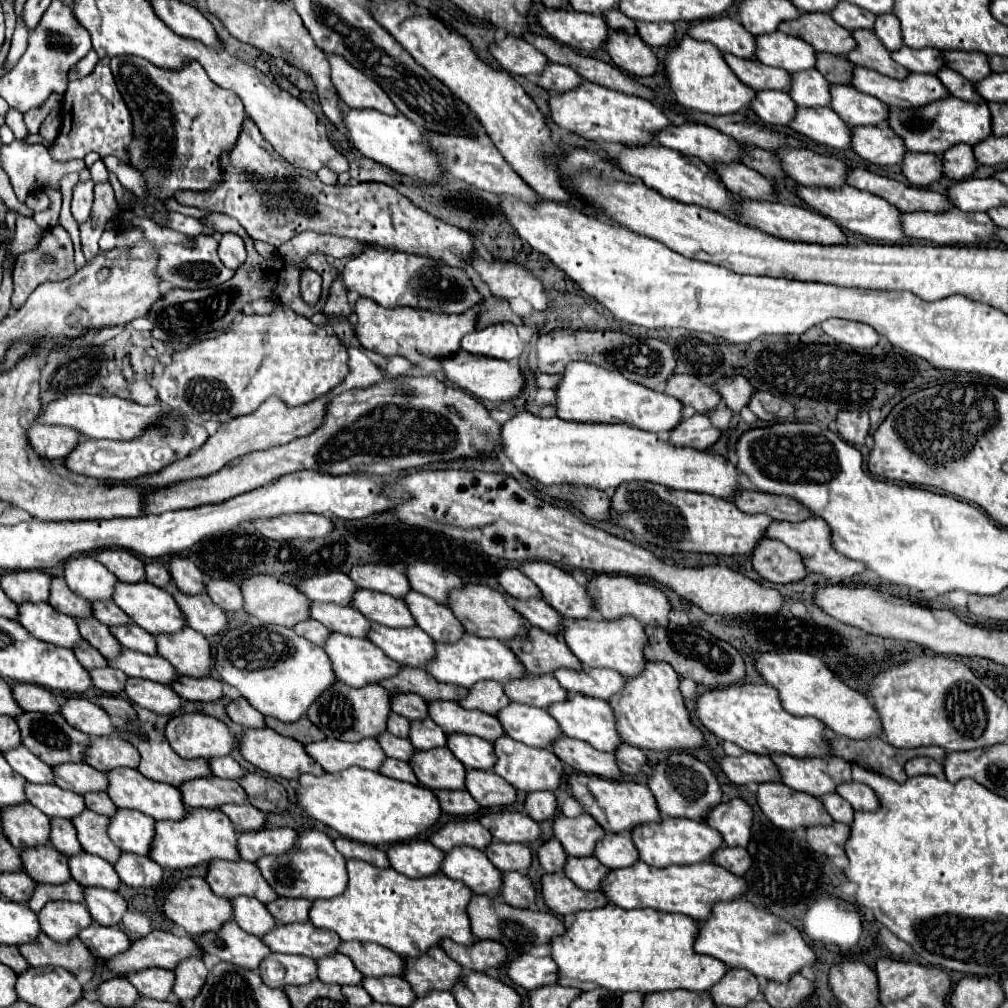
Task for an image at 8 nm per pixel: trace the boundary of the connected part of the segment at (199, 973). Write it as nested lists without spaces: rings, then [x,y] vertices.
[[[188,957],[184,961],[180,961],[174,969],[176,981],[172,987],[172,993],[176,995],[178,1001],[186,1001],[186,999],[194,999],[196,991],[200,991],[208,969],[204,967],[202,959],[198,957]]]

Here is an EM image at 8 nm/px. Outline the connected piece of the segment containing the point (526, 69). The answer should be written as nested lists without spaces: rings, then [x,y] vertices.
[[[506,35],[500,43],[492,43],[490,53],[506,71],[514,75],[538,75],[544,69],[544,63],[548,63],[540,51],[536,51],[522,37],[514,35]]]

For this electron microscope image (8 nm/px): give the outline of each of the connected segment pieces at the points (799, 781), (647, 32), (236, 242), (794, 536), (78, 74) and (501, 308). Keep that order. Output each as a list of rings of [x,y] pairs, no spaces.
[[[770,755],[776,763],[780,779],[794,791],[804,791],[814,797],[834,793],[838,783],[850,781],[850,763],[840,757],[798,759],[790,755]]]
[[[638,21],[636,23],[636,33],[646,45],[662,47],[662,45],[668,45],[674,39],[674,25],[672,23]]]
[[[224,233],[218,245],[218,257],[228,269],[238,269],[246,259],[244,241],[236,233]]]
[[[810,517],[806,521],[800,521],[800,523],[786,523],[786,521],[774,521],[768,531],[766,531],[766,537],[772,537],[772,539],[778,539],[782,543],[786,543],[790,549],[798,551],[804,559],[804,565],[808,567],[810,573],[820,573],[824,575],[826,579],[832,579],[832,581],[838,581],[838,579],[850,579],[858,573],[864,573],[866,567],[864,563],[860,561],[852,561],[844,555],[840,555],[834,545],[832,545],[832,531],[828,527],[828,523],[822,519],[822,517]]]
[[[90,51],[84,59],[80,59],[80,63],[76,63],[76,67],[72,67],[70,75],[68,75],[70,81],[76,81],[76,79],[90,75],[94,71],[96,63],[98,63],[98,55],[96,55],[96,51]]]
[[[486,297],[480,303],[480,315],[478,315],[478,325],[476,329],[484,329],[496,323],[514,323],[514,325],[522,325],[522,319],[512,311],[512,307],[508,305],[508,301],[504,299],[496,299],[496,297]]]

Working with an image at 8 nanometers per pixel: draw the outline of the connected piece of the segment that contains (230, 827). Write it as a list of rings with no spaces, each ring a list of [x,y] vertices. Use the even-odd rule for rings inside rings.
[[[190,809],[180,821],[156,821],[154,839],[148,851],[148,857],[156,861],[160,867],[170,869],[188,869],[200,863],[210,863],[212,859],[228,859],[238,861],[236,851],[238,831],[234,823],[218,809]]]

